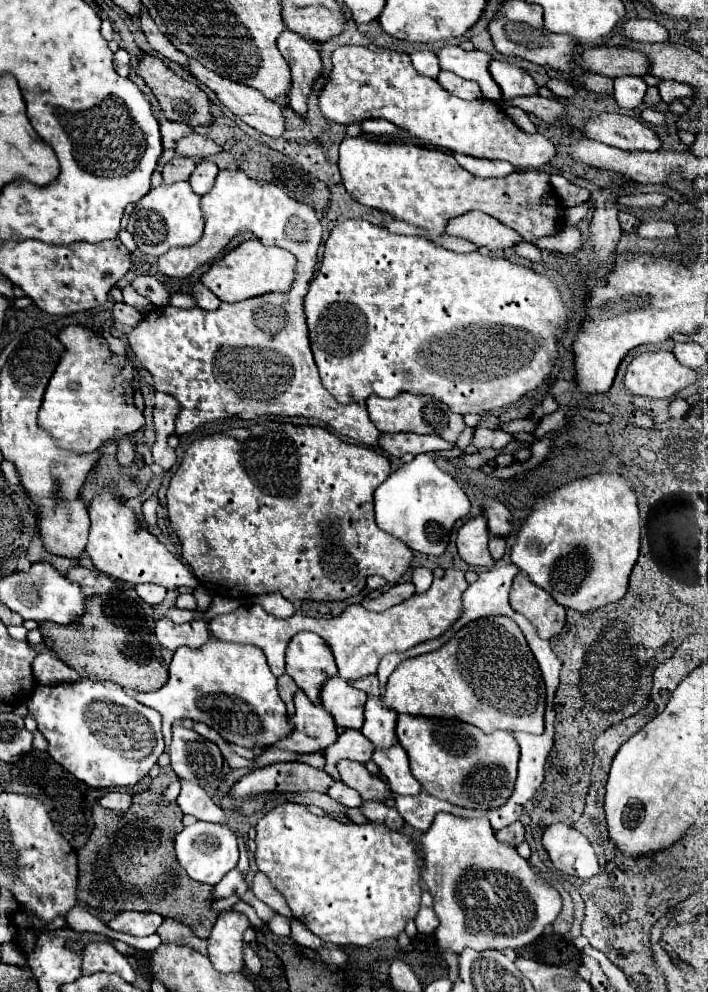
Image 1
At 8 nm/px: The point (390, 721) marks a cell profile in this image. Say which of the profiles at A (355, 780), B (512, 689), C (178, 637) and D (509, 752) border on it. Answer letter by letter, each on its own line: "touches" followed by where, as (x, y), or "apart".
A: apart
B: touches (387, 707)
C: apart
D: touches (395, 728)

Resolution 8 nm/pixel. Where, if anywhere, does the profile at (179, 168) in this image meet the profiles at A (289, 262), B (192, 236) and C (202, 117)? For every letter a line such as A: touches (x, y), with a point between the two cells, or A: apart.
A: apart
B: touches (175, 182)
C: apart

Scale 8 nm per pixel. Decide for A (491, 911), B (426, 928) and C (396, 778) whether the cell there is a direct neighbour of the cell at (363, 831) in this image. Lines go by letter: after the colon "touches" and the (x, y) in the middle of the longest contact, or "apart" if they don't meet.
A: touches (423, 865)
B: touches (420, 904)
C: apart

